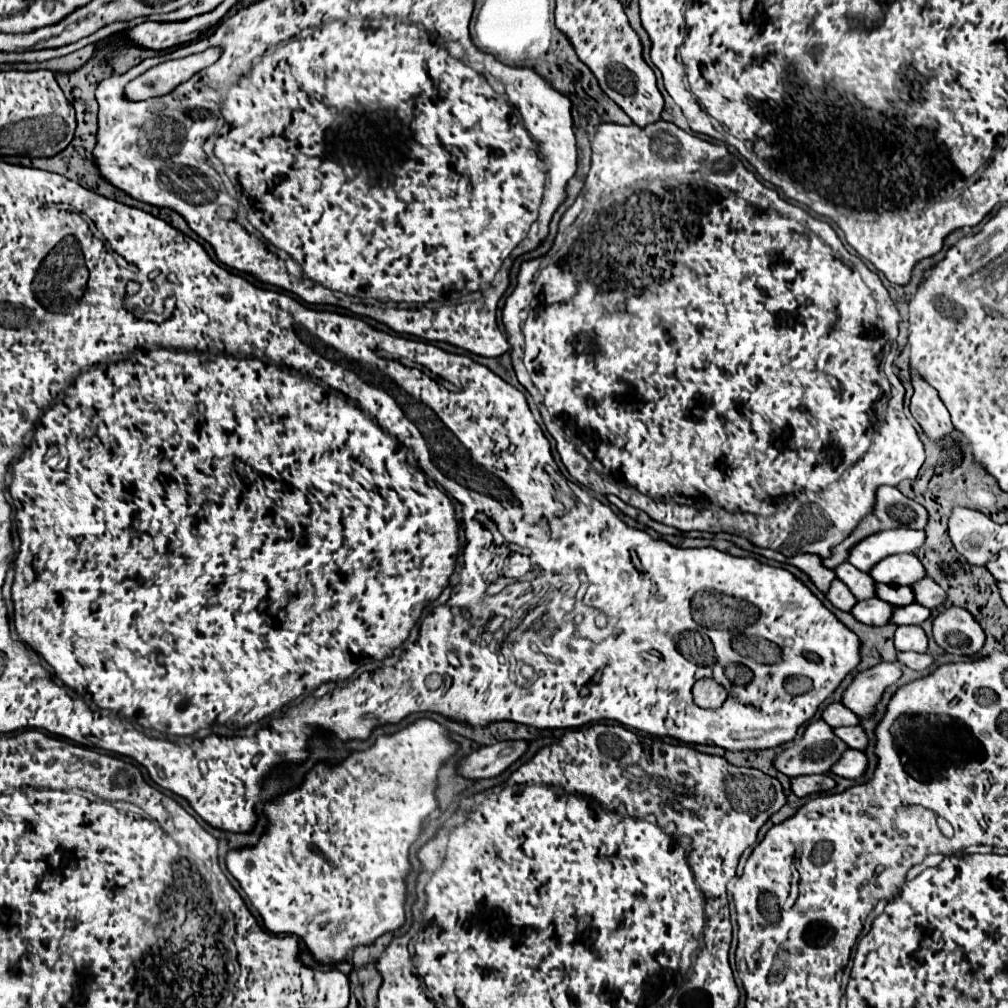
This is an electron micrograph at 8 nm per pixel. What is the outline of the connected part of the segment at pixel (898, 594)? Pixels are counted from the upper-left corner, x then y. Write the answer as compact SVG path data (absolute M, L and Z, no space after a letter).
M875 584L875 596L893 604L893 606L905 606L913 602L913 592L909 586L891 586L891 584Z

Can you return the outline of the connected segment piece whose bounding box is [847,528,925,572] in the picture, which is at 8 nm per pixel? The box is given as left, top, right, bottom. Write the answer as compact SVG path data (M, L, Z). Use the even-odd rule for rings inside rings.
M891 528L875 532L861 542L857 542L847 556L847 562L851 562L861 572L869 572L873 564L883 560L891 554L901 552L915 552L925 540L923 530L909 530L909 528Z

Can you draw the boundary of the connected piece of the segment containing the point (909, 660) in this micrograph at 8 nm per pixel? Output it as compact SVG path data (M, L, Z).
M897 652L897 660L899 660L901 664L905 664L907 668L917 670L917 672L927 670L927 668L931 668L931 664L933 664L933 656L919 654L919 652Z

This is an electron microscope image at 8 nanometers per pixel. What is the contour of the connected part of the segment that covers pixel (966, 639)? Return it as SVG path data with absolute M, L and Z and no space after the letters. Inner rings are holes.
M957 606L943 608L933 618L933 638L945 652L955 656L973 656L985 644L981 626L965 608Z

